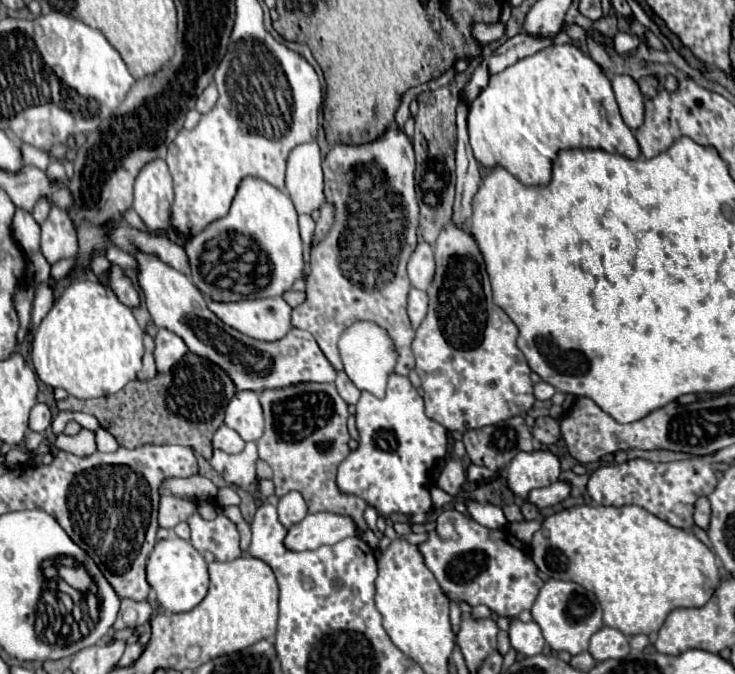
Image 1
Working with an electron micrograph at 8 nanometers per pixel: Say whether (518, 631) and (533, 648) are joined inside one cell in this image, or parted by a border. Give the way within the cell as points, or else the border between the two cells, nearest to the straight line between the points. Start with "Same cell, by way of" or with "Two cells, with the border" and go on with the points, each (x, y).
Same cell, by way of (524, 644)

